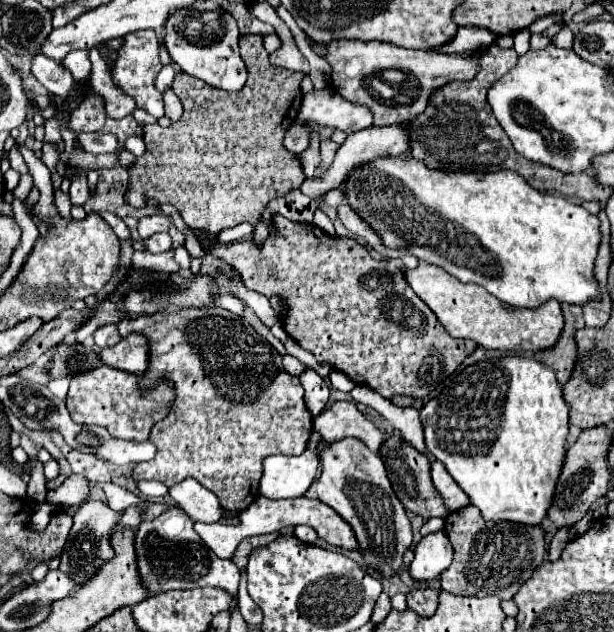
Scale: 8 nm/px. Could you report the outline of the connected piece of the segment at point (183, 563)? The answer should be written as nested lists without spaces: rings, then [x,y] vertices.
[[[170,508],[154,520],[142,522],[136,532],[138,570],[150,592],[166,592],[174,588],[214,586],[238,598],[240,570],[232,560],[218,558],[194,532],[194,522],[180,508]]]

